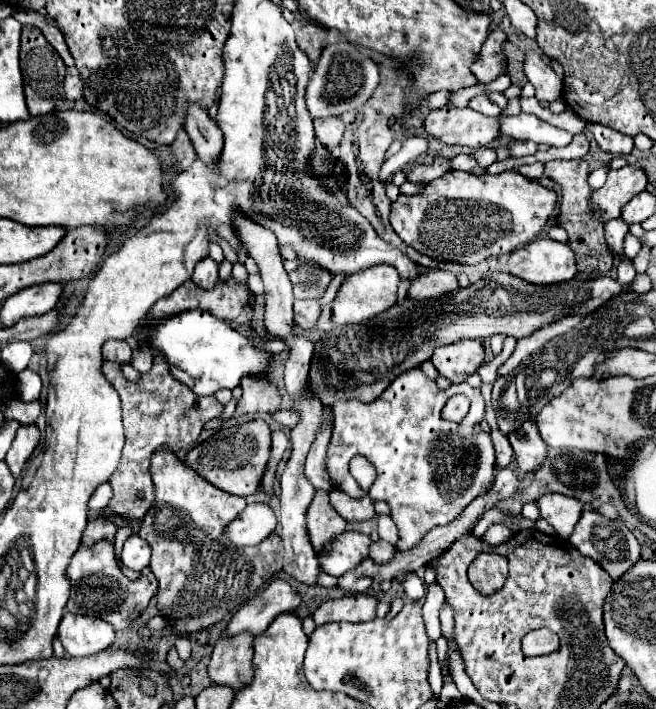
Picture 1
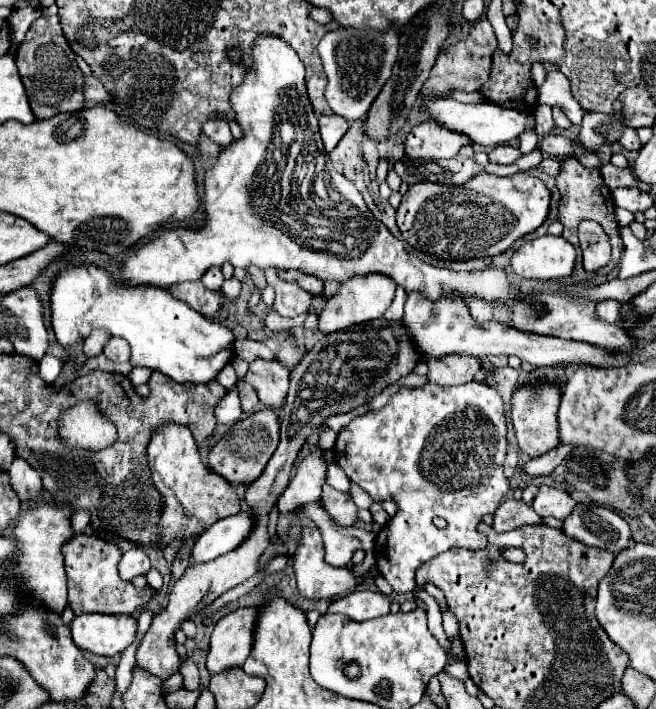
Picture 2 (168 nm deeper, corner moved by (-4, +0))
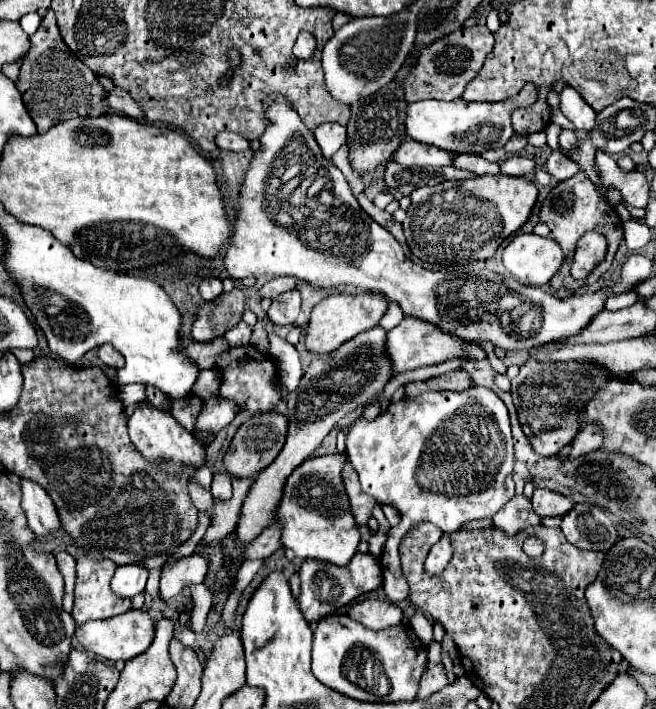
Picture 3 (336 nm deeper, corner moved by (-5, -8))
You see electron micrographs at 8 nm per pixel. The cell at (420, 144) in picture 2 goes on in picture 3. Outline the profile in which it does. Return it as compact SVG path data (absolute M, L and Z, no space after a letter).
M404 140L394 152L392 160L402 166L450 166L454 154L438 150L436 146L422 146L414 140Z

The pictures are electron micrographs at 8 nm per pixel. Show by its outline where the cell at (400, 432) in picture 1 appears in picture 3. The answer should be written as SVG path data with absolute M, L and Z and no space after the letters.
M470 386L466 392L424 392L418 398L400 400L388 406L386 412L380 412L374 420L358 418L348 426L346 434L346 454L360 476L362 490L374 496L378 504L390 504L400 514L400 524L390 530L388 550L384 544L382 550L382 574L384 574L384 592L390 602L400 602L408 598L408 584L400 570L400 554L398 546L406 532L430 520L432 524L444 530L442 540L432 548L425 560L425 570L428 574L442 574L450 562L450 534L458 532L466 522L490 518L496 506L502 508L514 496L514 448L510 434L510 418L504 402L490 390Z

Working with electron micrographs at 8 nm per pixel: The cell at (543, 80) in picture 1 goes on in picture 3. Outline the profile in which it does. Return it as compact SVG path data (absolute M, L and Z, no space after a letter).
M566 86L560 92L560 110L580 132L590 132L596 126L594 108L586 104L586 100L572 86Z

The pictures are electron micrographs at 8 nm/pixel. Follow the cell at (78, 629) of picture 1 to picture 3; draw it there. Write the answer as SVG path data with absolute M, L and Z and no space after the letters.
M128 610L126 614L108 618L108 620L94 620L86 622L76 630L76 638L80 646L92 654L98 654L106 660L130 660L142 654L154 640L154 622L150 620L146 610Z

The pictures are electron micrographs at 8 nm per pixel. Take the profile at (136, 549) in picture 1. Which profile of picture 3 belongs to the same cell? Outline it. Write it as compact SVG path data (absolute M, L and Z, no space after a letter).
M136 564L118 566L114 572L110 588L116 596L132 598L132 596L144 592L146 578L148 578L148 570L144 566L136 566Z

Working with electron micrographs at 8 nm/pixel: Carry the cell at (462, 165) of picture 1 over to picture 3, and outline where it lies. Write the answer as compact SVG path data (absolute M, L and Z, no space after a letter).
M470 156L468 170L482 176L482 174L500 174L500 166L496 162L488 162L482 156Z

